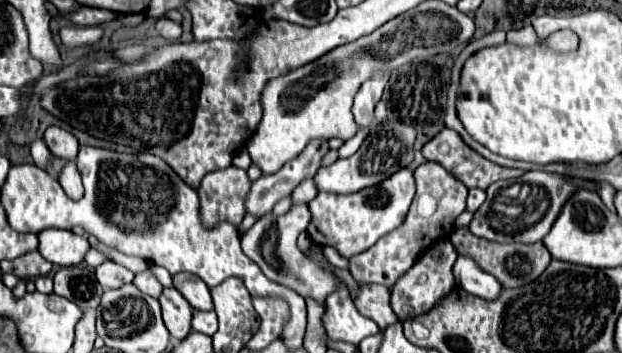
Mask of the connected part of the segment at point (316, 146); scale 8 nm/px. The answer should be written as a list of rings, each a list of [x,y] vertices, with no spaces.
[[[311,141],[305,153],[299,159],[287,163],[279,173],[259,177],[245,197],[245,215],[253,215],[259,219],[269,213],[281,197],[289,195],[303,179],[317,173],[321,157],[327,151],[327,141]]]

